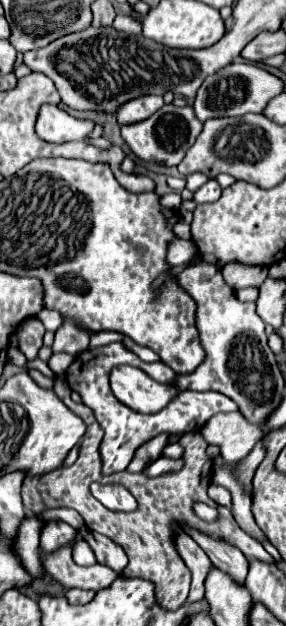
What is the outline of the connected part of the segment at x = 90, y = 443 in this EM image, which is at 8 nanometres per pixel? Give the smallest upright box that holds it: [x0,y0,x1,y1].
[22,376,244,610]

